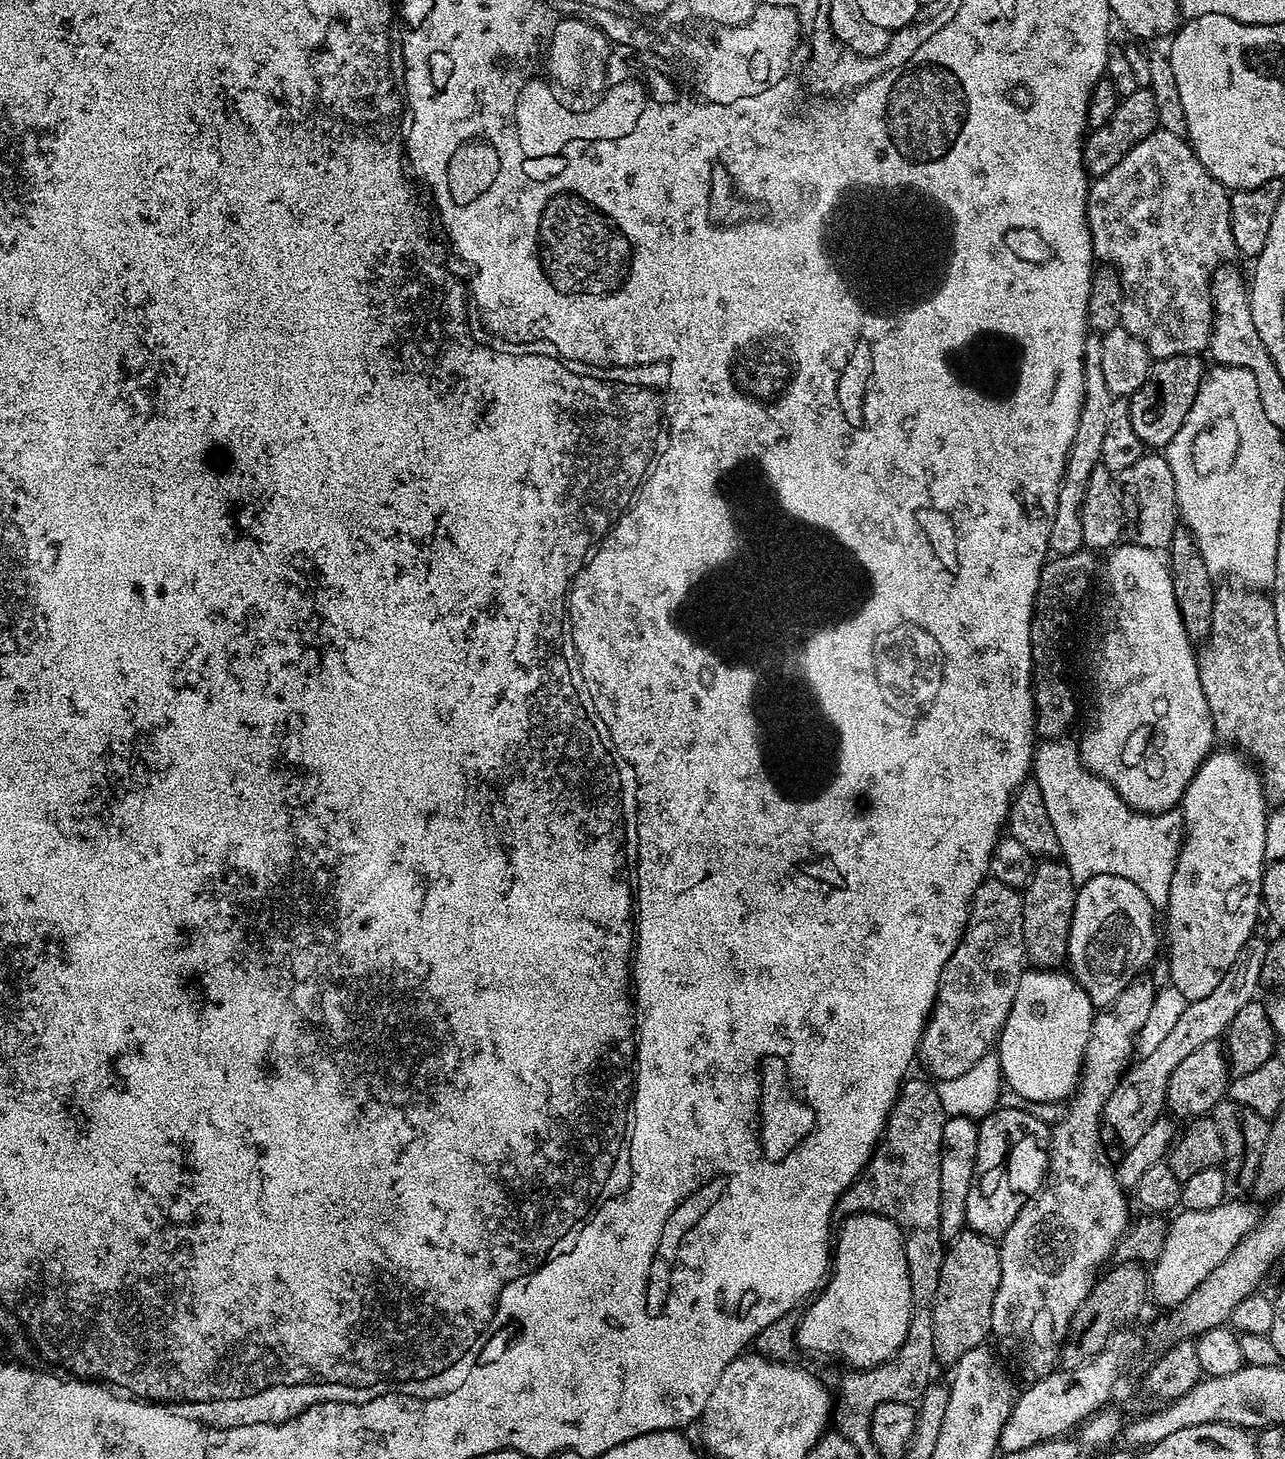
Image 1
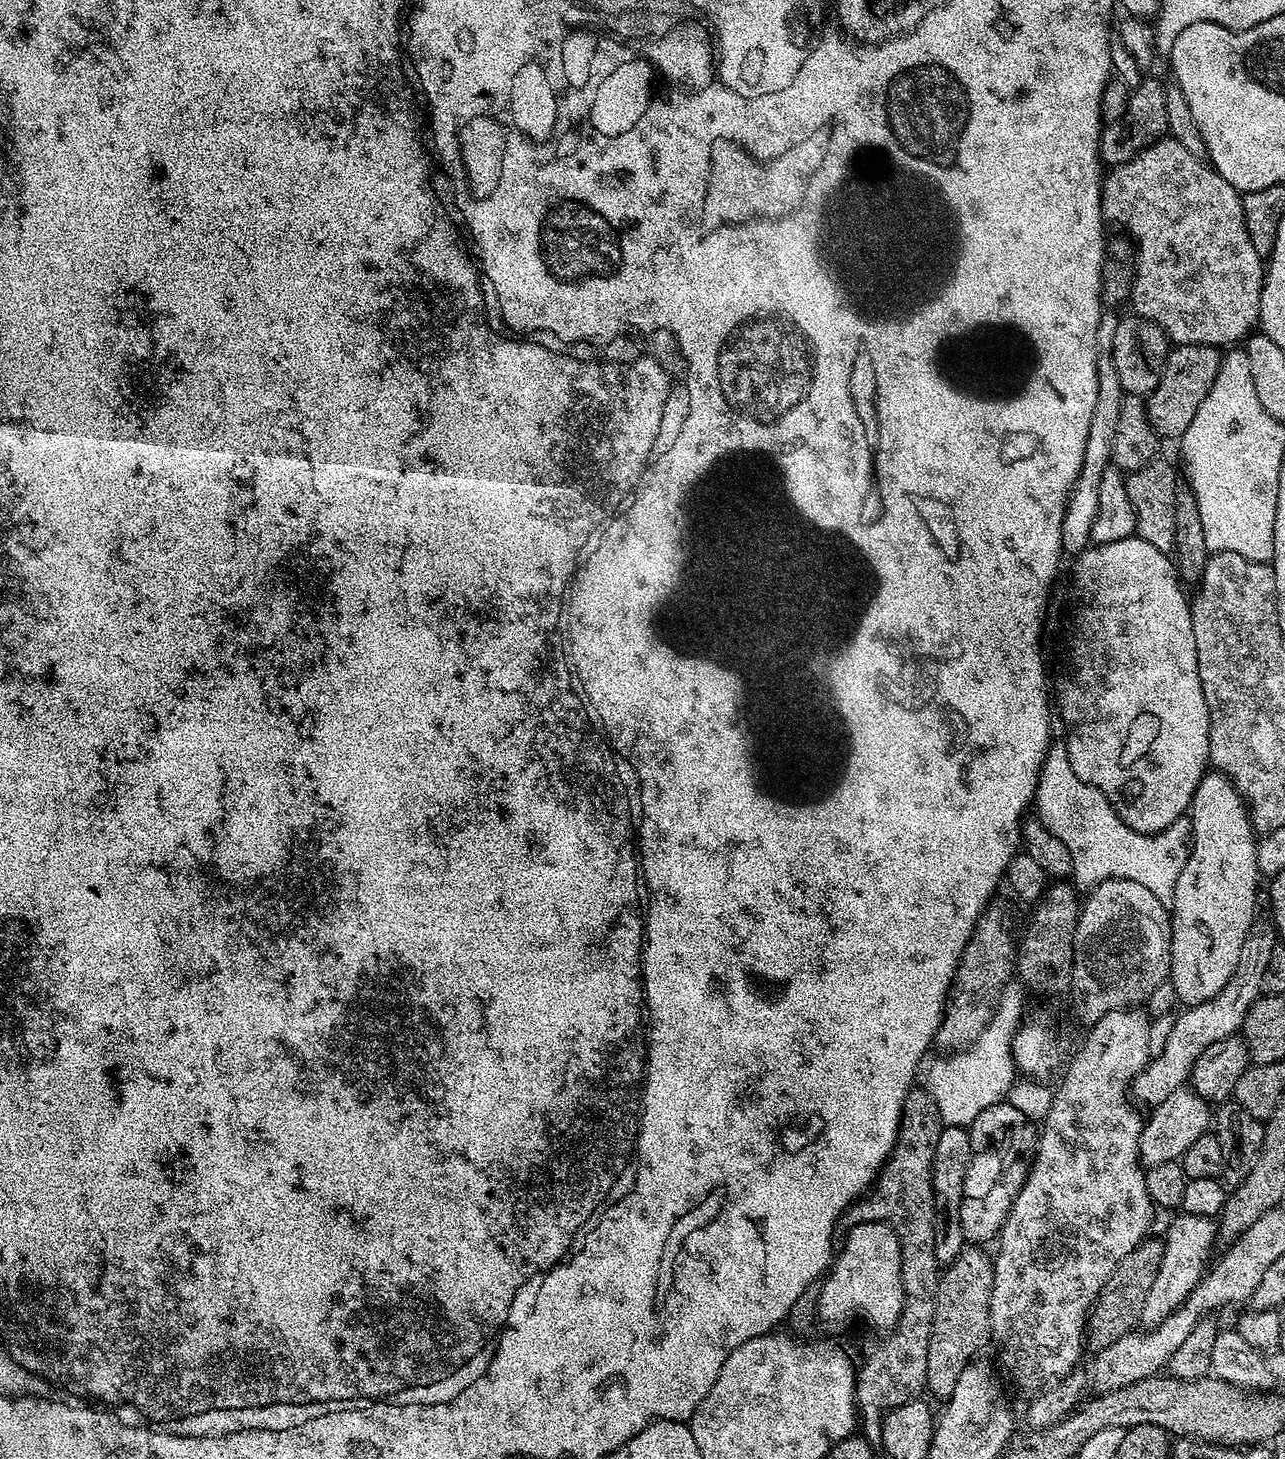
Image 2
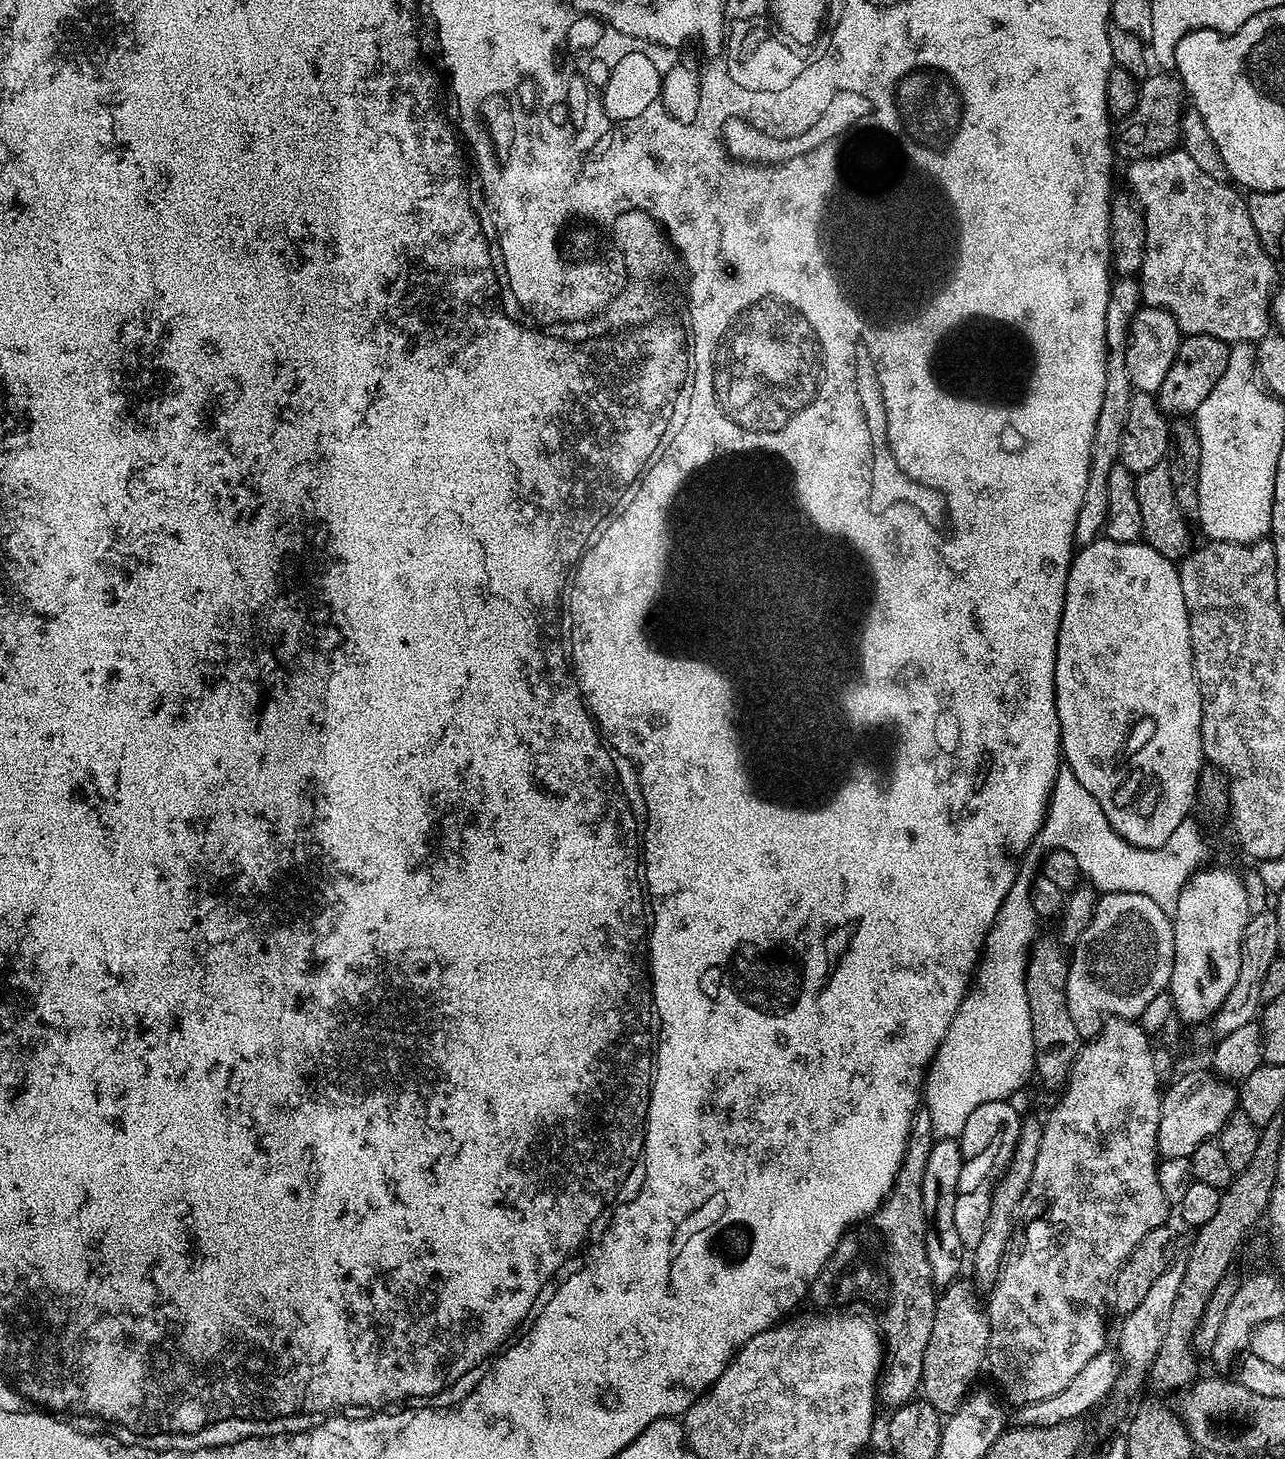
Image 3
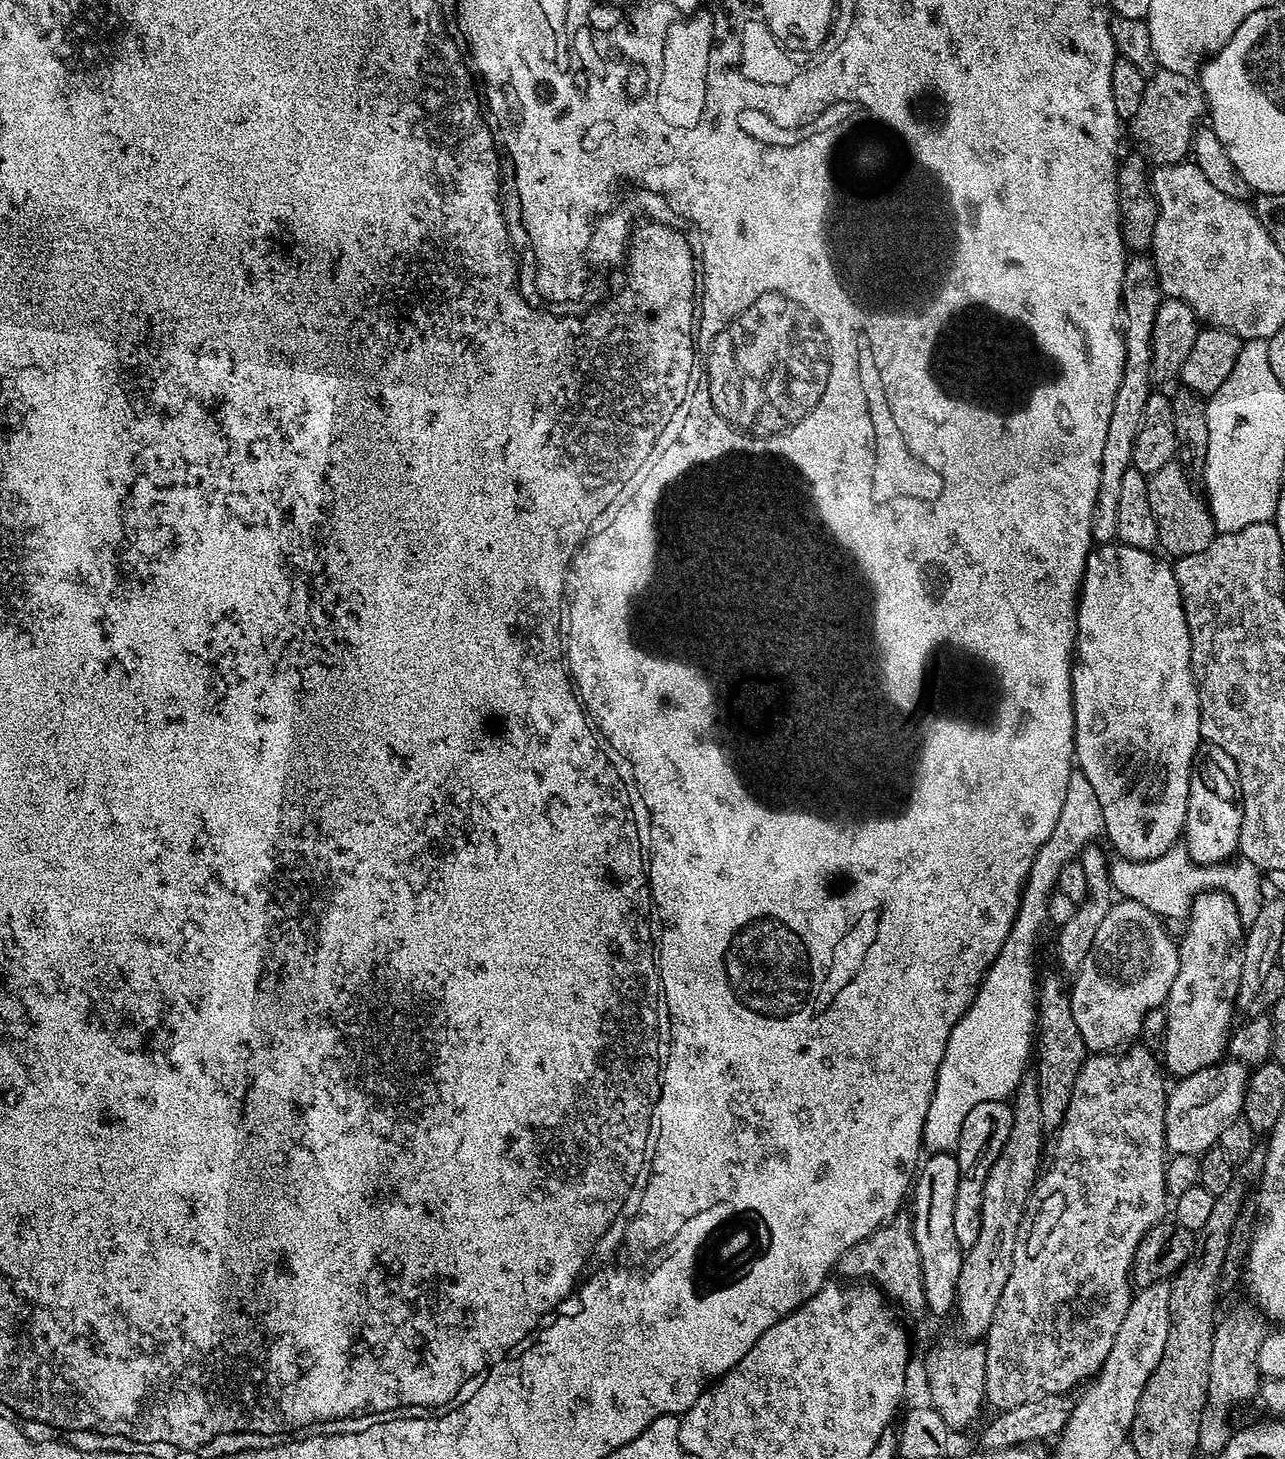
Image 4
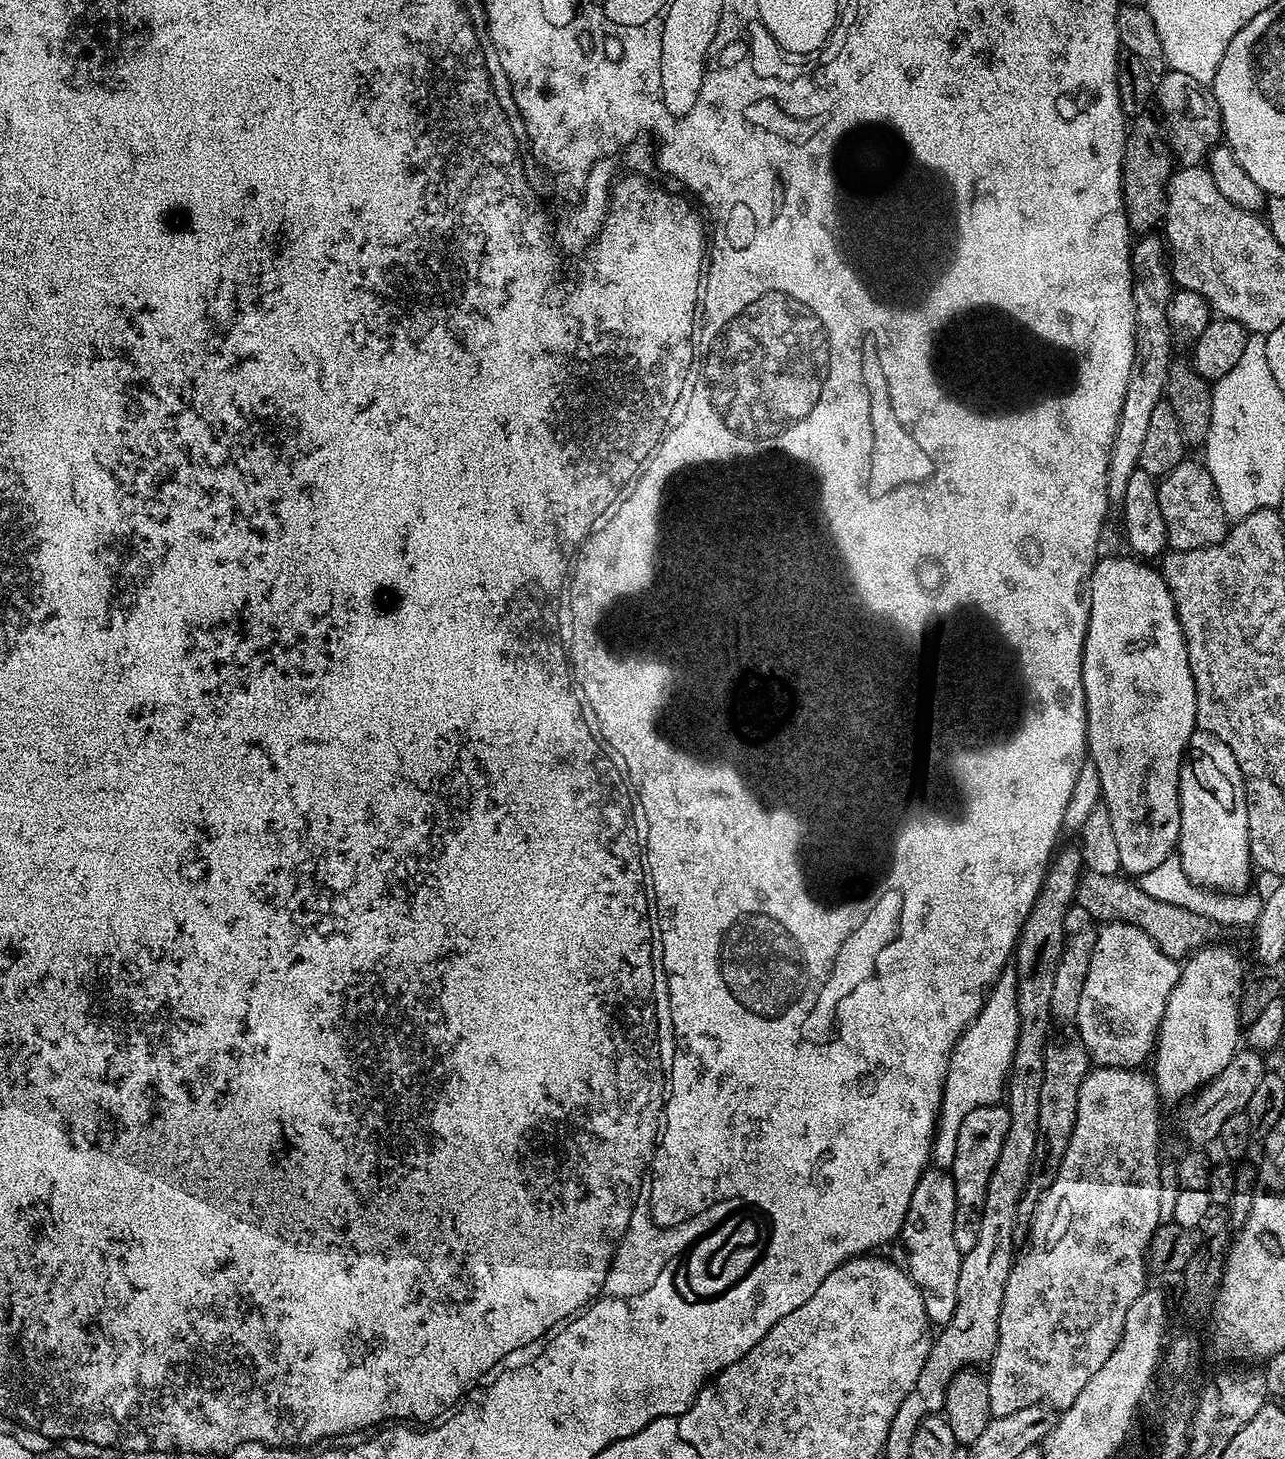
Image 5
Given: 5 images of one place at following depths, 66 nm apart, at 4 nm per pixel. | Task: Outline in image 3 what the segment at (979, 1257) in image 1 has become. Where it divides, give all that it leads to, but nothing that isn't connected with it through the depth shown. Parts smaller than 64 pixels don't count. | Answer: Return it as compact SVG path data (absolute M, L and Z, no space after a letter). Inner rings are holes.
M960 1278L939 1293L934 1330L930 1330L930 1342L926 1342L926 1354L922 1354L920 1390L923 1399L944 1416L955 1412L988 1358L988 1313L983 1303L976 1304L977 1289L969 1284Z

